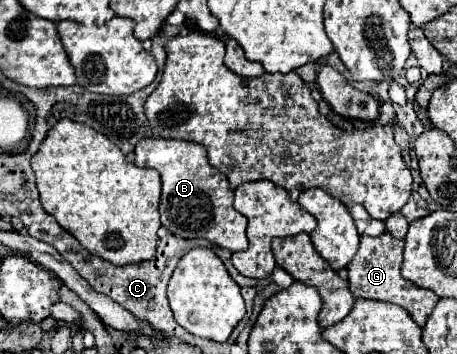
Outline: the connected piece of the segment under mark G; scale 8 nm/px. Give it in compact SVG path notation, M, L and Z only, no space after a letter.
M384 232L378 238L360 236L360 248L358 248L356 256L352 258L352 262L348 264L348 284L350 284L350 292L356 298L382 300L382 302L396 304L396 306L408 310L408 314L414 318L414 322L422 328L440 298L432 290L422 290L422 288L414 286L410 280L402 278L402 274L400 274L402 250L404 250L404 242L398 240L398 238L394 238L388 232Z

